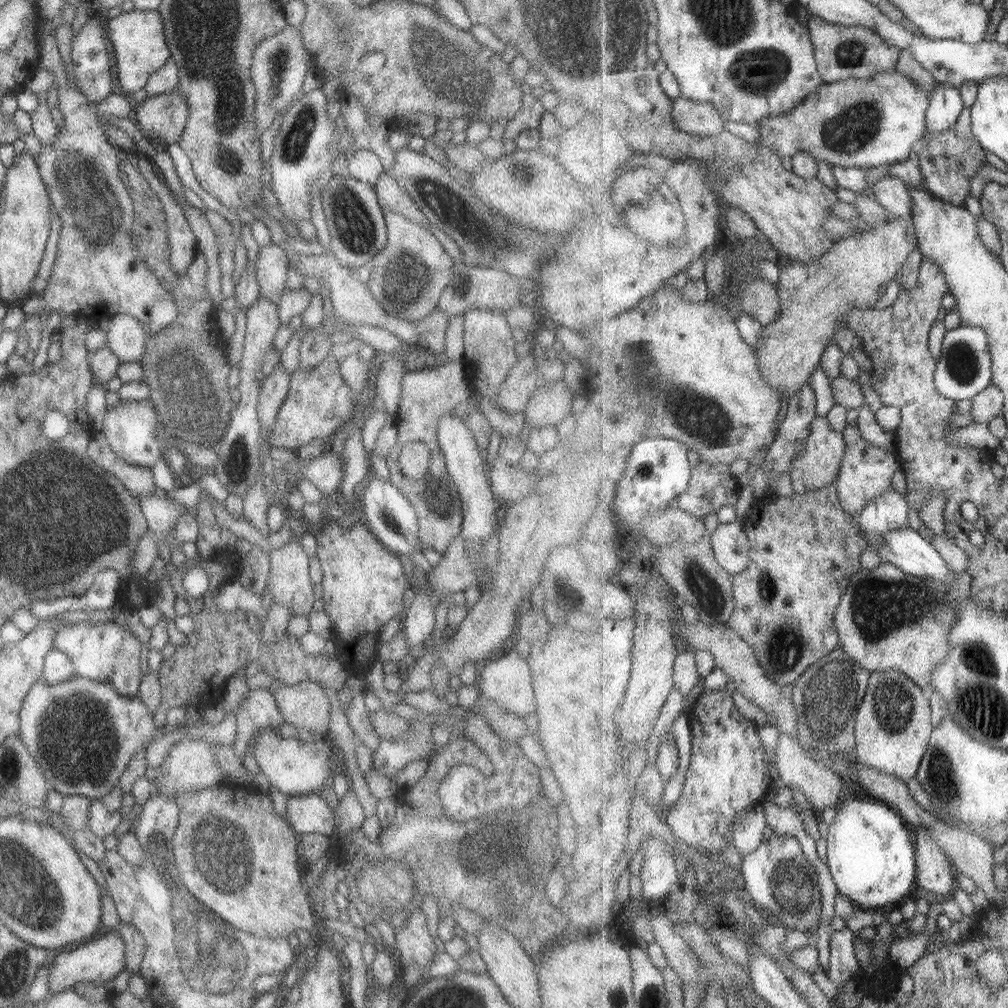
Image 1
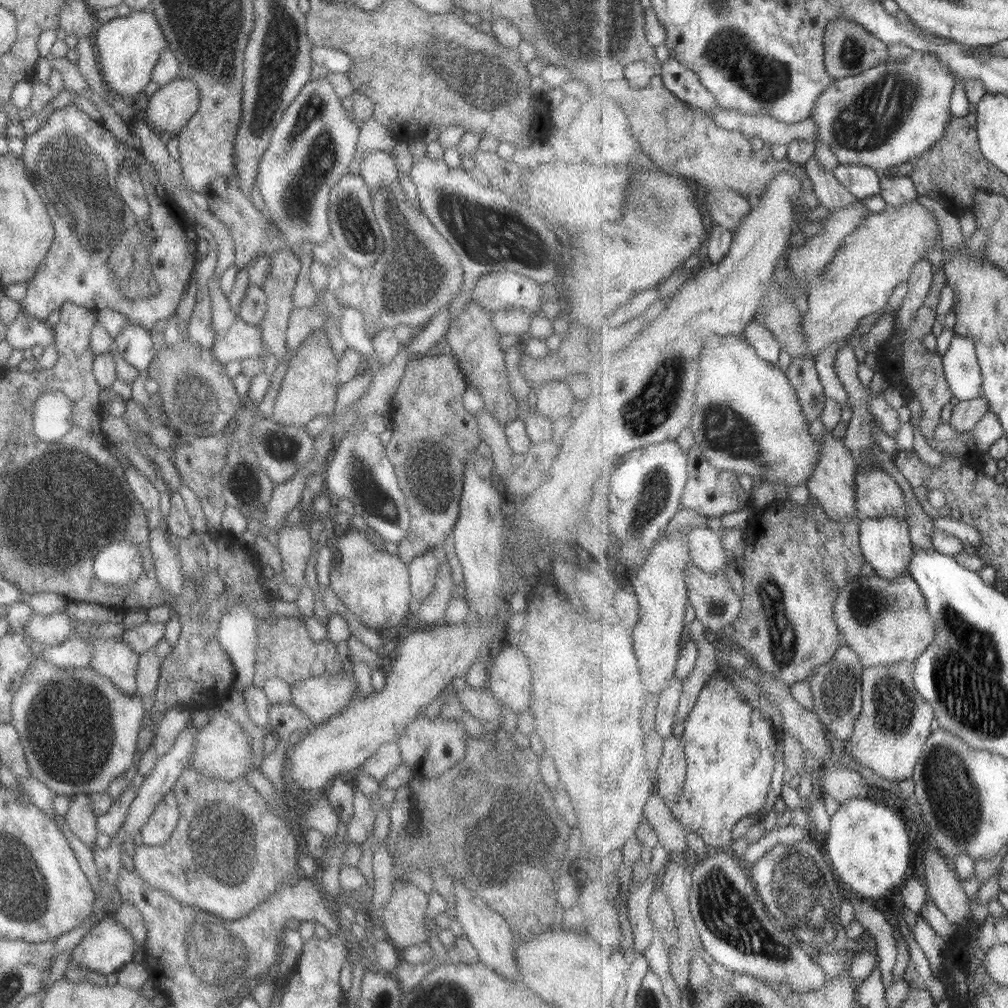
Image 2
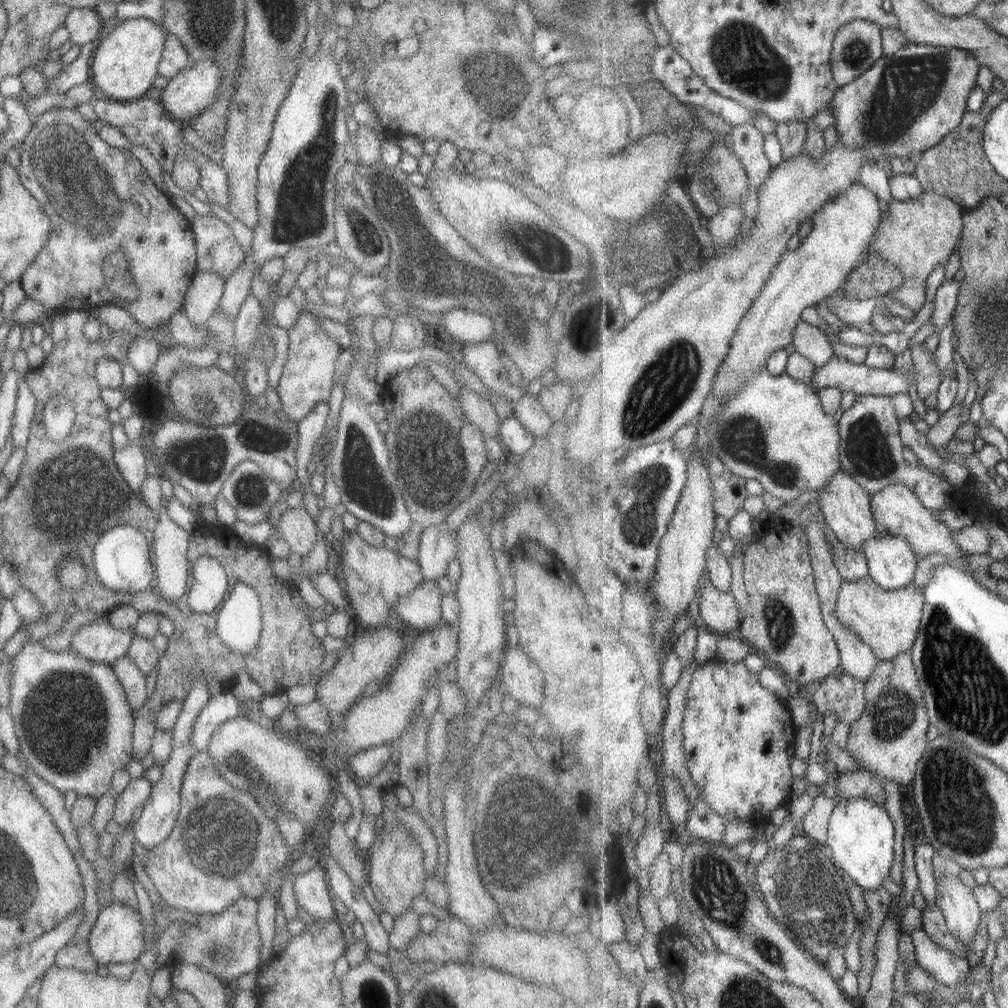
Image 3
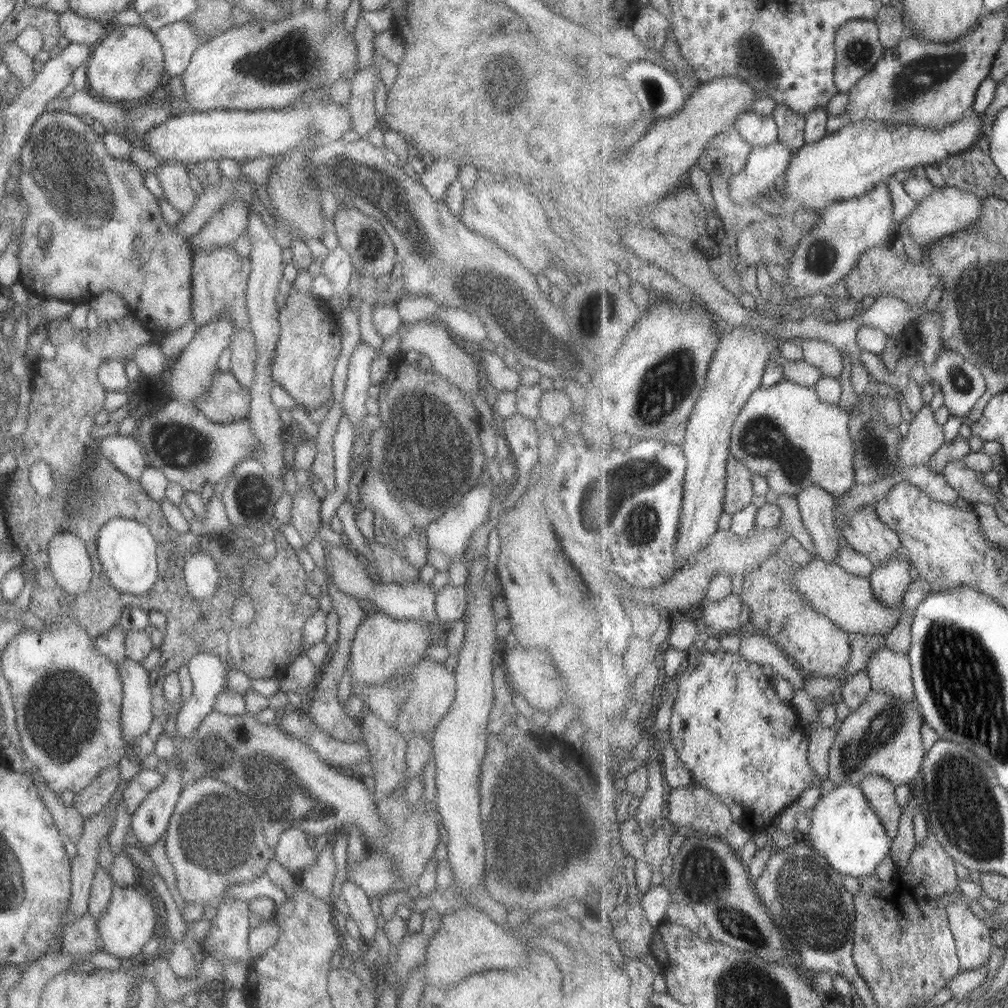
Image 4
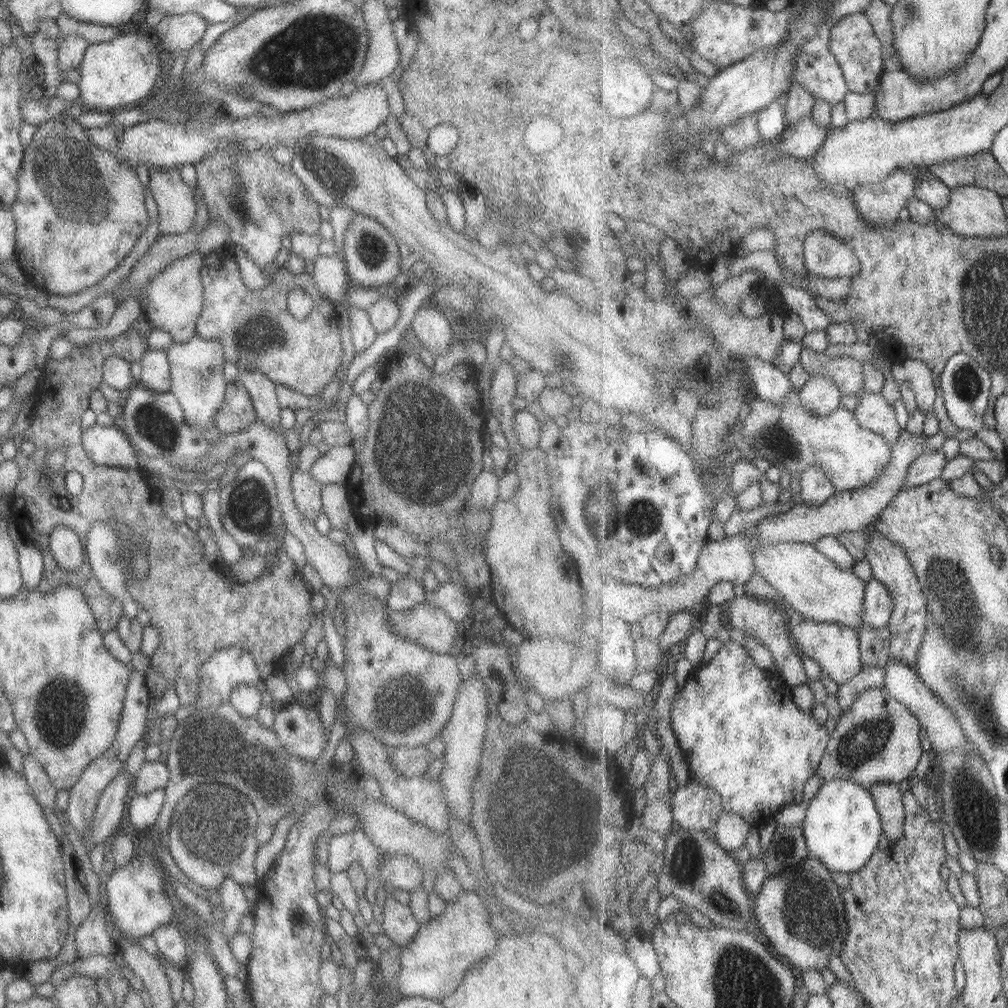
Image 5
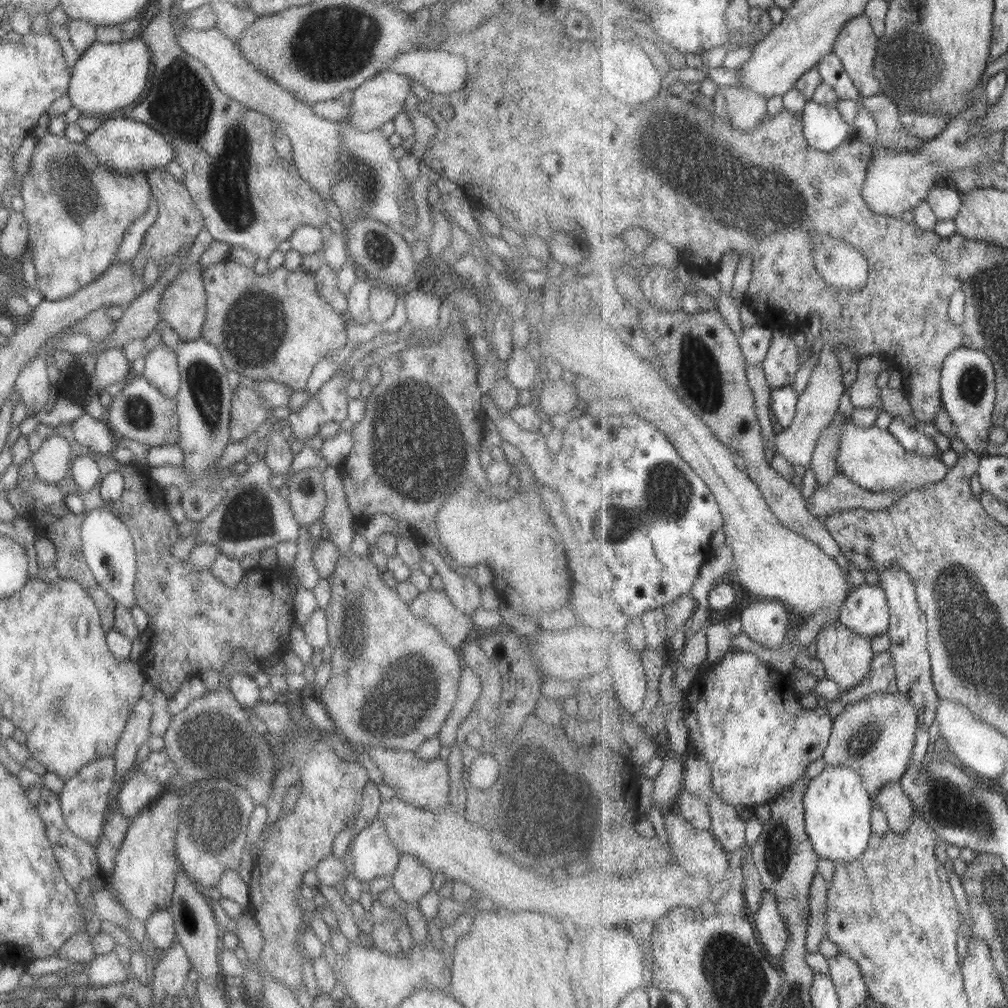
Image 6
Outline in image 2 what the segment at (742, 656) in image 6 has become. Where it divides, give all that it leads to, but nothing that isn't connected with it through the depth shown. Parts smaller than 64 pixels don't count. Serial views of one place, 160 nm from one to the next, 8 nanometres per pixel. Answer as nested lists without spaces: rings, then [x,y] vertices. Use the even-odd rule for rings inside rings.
[[[716,675],[711,679],[707,686],[701,691],[700,697],[697,699],[696,707],[691,711],[691,714],[683,722],[683,742],[686,759],[688,762],[688,771],[685,784],[683,785],[680,797],[669,806],[672,816],[683,825],[687,832],[695,833],[704,840],[704,843],[713,847],[713,850],[726,851],[730,850],[733,846],[733,830],[735,830],[735,824],[745,818],[745,816],[751,816],[751,814],[757,814],[765,802],[767,802],[767,796],[769,796],[769,788],[771,788],[771,778],[773,778],[773,770],[775,770],[775,752],[777,752],[777,734],[775,734],[775,728],[769,719],[765,719],[765,714],[759,712],[753,708],[751,704],[748,704],[745,699],[741,698],[741,694],[737,691],[737,688],[731,684],[729,678],[724,679]]]

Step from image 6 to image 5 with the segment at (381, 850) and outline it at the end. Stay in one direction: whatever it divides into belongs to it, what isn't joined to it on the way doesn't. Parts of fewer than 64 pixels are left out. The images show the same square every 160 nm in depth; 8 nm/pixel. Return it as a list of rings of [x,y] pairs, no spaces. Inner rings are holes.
[[[359,828],[327,837],[327,869],[330,873],[346,871],[351,864],[357,864],[367,879],[376,877],[383,855]]]

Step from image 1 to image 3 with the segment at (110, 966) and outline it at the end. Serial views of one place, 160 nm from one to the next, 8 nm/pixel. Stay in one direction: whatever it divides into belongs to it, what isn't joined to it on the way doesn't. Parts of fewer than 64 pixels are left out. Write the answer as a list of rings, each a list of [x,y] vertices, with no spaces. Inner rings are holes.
[[[109,903],[102,906],[93,926],[86,938],[87,950],[96,965],[122,964],[135,962],[144,950],[144,922],[138,911],[133,911],[125,905]]]

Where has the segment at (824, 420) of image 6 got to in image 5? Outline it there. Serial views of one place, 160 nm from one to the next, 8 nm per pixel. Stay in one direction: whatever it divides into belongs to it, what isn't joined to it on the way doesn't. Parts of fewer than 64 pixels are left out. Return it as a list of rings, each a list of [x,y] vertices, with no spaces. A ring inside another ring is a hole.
[[[811,376],[807,385],[799,390],[803,408],[813,416],[829,416],[842,407],[841,390],[831,377]]]

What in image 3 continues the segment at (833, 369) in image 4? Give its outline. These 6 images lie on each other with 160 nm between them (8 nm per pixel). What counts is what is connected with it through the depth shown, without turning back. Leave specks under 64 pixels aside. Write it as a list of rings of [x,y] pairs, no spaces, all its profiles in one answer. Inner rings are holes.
[[[802,319],[793,331],[795,352],[809,358],[816,367],[826,366],[834,357],[833,346],[817,326],[812,326]]]

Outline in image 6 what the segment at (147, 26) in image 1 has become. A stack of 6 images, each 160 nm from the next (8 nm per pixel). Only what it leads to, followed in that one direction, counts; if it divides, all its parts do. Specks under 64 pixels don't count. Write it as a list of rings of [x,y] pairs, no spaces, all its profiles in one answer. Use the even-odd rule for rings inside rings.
[[[139,38],[115,43],[91,43],[70,68],[66,90],[71,106],[87,117],[113,112],[139,98],[147,84],[150,52]]]

